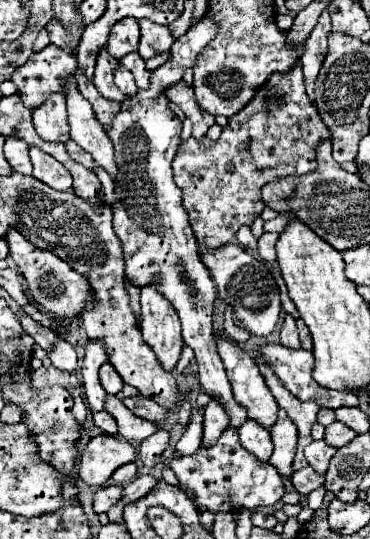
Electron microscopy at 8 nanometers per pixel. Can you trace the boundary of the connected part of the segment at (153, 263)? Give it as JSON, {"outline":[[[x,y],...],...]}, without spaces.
{"outline":[[[203,16],[195,26],[191,26],[187,34],[175,40],[171,50],[173,58],[153,72],[151,86],[147,90],[137,90],[135,96],[127,98],[115,120],[103,126],[103,130],[115,146],[115,162],[119,168],[111,210],[113,228],[123,246],[125,278],[137,288],[143,288],[143,284],[157,284],[157,290],[167,296],[181,318],[183,340],[195,352],[203,390],[227,408],[231,420],[229,426],[239,428],[245,422],[247,412],[243,412],[231,396],[231,384],[213,342],[213,302],[217,298],[215,282],[199,258],[197,240],[181,202],[181,188],[173,182],[171,162],[181,144],[181,120],[169,110],[169,100],[163,94],[167,86],[183,78],[183,70],[187,66],[195,64],[199,52],[215,38],[215,32],[215,22],[209,16]]]}

